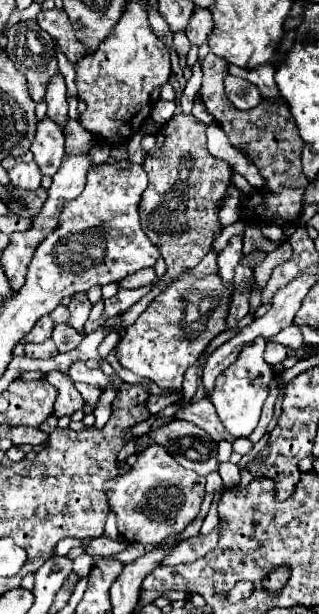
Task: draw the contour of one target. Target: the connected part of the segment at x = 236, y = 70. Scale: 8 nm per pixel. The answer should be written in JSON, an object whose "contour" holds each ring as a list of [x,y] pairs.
{"contour":[[[229,64],[229,72],[235,74],[235,76],[245,78],[245,80],[249,80],[249,82],[253,82],[255,86],[259,86],[259,90],[261,90],[263,96],[279,98],[279,90],[277,90],[277,84],[275,84],[275,80],[273,80],[275,70],[271,70],[271,66],[259,66],[257,70],[247,72],[247,70],[243,70],[243,68],[235,66],[235,64]]]}

